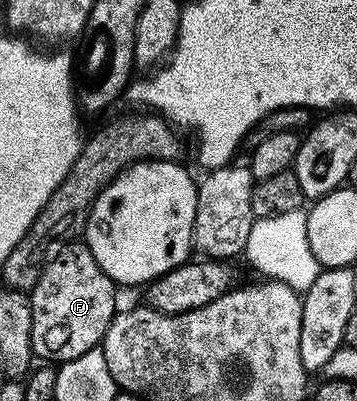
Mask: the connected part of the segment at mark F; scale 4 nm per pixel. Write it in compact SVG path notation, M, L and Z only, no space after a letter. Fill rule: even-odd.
M71 241L51 258L49 265L40 273L33 291L29 292L32 309L32 349L39 360L61 365L81 357L89 350L97 348L106 336L106 330L116 314L114 307L116 284L100 269L96 257L88 250L85 242Z

